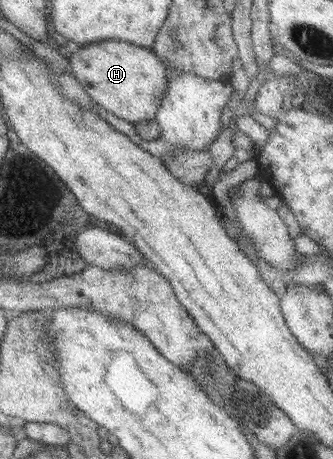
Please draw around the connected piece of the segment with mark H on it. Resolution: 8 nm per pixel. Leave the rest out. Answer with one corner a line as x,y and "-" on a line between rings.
126,40
94,42
80,46
80,50
72,47
74,54
69,55
70,66
96,102
135,125
157,118
166,90
170,88
170,75
165,62
153,49

